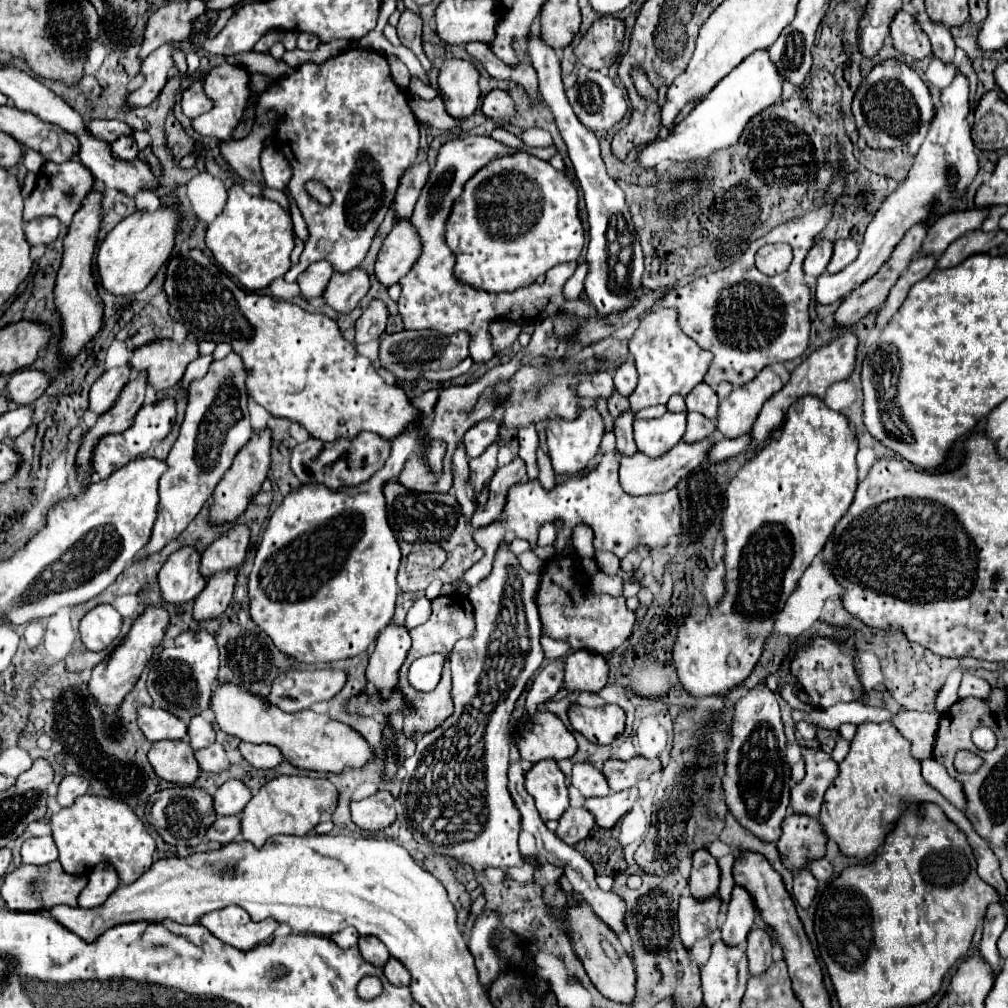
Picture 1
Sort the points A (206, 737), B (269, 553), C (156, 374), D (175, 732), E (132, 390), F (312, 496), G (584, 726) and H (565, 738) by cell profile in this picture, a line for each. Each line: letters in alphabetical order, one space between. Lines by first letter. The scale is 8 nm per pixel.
A
B F
C
D
E
G
H

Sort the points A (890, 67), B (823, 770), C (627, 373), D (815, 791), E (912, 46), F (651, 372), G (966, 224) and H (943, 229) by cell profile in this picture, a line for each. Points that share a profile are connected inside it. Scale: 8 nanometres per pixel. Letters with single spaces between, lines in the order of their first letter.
A
B D
C
E
F
G H

